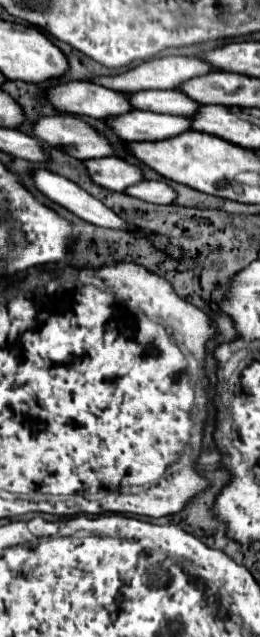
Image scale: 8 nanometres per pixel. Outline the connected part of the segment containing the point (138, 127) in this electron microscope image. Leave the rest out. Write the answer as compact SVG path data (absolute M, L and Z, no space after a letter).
M131 110L129 114L119 114L105 122L109 130L113 130L123 142L165 140L183 134L191 128L191 120L185 116L171 116L143 110Z

